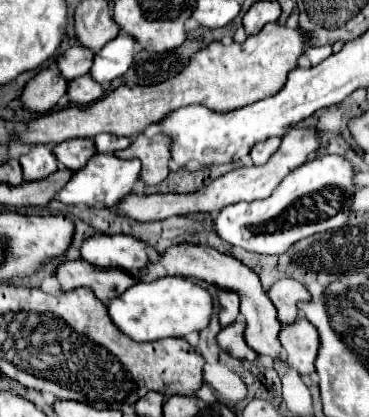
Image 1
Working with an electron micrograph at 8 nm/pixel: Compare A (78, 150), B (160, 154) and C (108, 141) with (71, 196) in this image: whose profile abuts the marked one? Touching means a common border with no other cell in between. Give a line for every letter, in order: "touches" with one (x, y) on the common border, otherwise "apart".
A: touches (85, 164)
B: touches (129, 159)
C: touches (104, 152)

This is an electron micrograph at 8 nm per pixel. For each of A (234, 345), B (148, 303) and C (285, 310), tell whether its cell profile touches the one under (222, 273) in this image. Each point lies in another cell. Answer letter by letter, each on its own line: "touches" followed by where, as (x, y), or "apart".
A: touches (244, 336)
B: touches (166, 276)
C: touches (275, 308)

